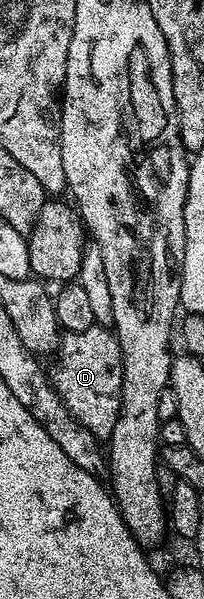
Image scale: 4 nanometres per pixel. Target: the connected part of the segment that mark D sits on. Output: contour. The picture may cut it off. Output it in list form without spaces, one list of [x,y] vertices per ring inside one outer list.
[[[91,325],[81,333],[64,333],[54,353],[56,366],[50,369],[50,384],[70,415],[97,439],[106,439],[114,431],[120,414],[122,395],[122,351],[111,328]]]

